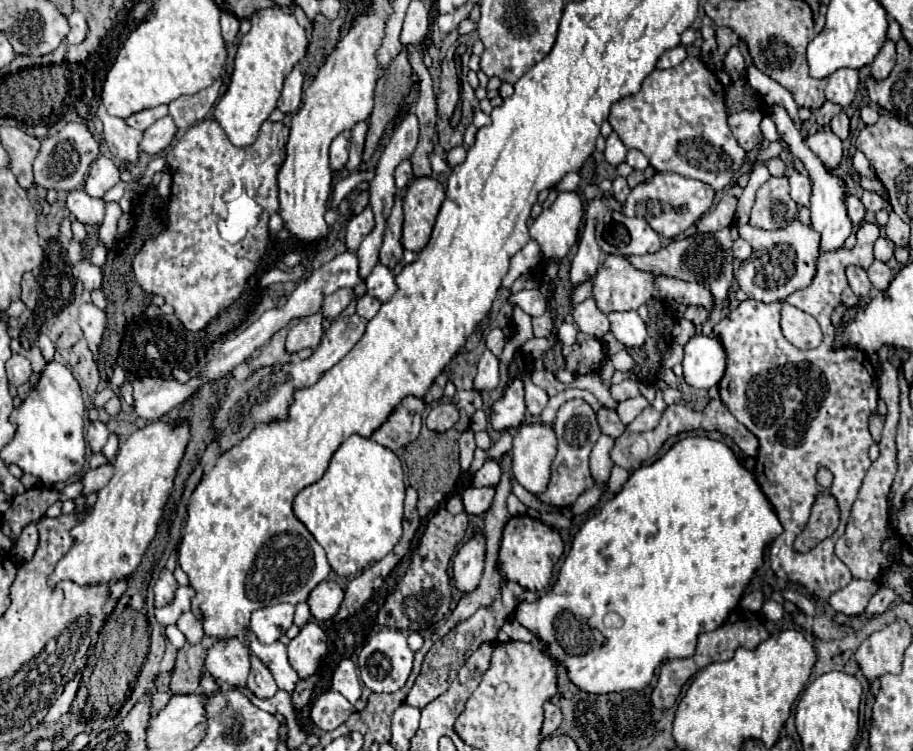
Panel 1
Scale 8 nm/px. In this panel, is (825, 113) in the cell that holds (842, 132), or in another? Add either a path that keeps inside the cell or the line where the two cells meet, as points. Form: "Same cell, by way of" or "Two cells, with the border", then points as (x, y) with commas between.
Two cells, with the border (829, 127), (832, 118), (835, 118), (838, 114), (840, 114), (840, 112), (843, 112), (845, 109)

